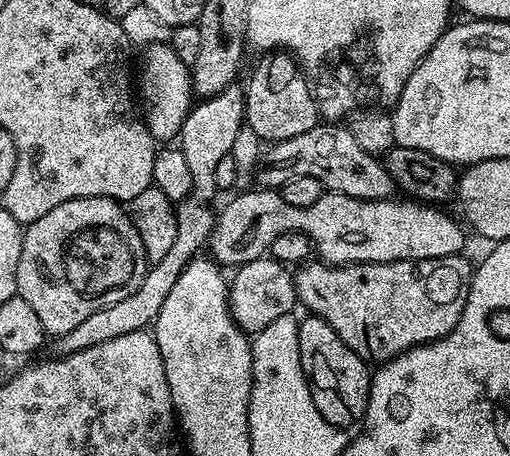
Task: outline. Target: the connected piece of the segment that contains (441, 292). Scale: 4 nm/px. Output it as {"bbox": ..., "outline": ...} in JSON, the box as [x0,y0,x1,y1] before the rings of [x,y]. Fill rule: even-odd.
{"bbox":[295,255,475,362],"outline":[[[464,255],[444,256],[443,258],[427,258],[426,260],[400,260],[399,262],[387,262],[386,264],[343,264],[334,266],[324,262],[316,262],[317,264],[309,264],[305,262],[296,269],[295,283],[297,286],[297,298],[302,305],[309,307],[308,311],[314,316],[323,318],[331,326],[331,330],[335,330],[335,334],[339,334],[339,338],[343,338],[343,342],[351,350],[355,350],[355,354],[359,354],[359,358],[366,362],[384,362],[395,358],[400,352],[405,352],[409,348],[414,348],[420,344],[427,344],[430,340],[438,340],[443,338],[455,325],[459,322],[459,318],[466,308],[467,294],[469,293],[469,281],[475,271],[474,265],[468,264],[464,260]]]}

